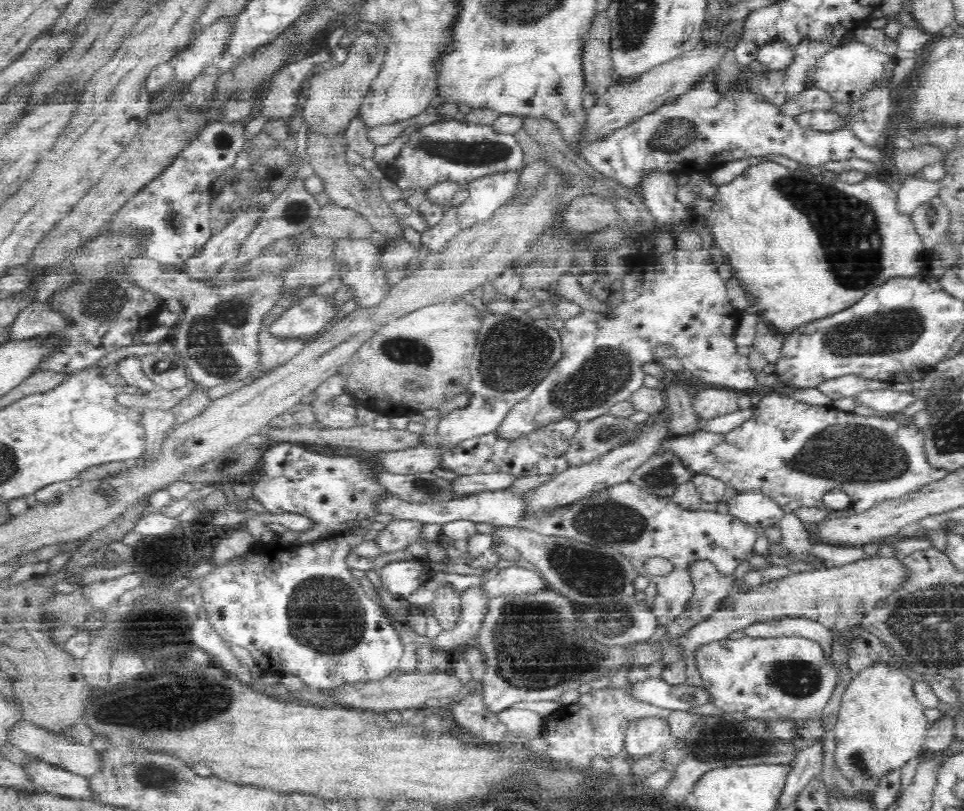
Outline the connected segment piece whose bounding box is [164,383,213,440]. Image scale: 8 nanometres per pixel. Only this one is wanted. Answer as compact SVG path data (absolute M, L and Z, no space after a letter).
M196 383L195 391L184 396L169 412L174 417L174 424L166 430L164 440L171 438L182 426L188 425L191 421L204 415L204 412L213 404L212 398L207 396L208 388Z

